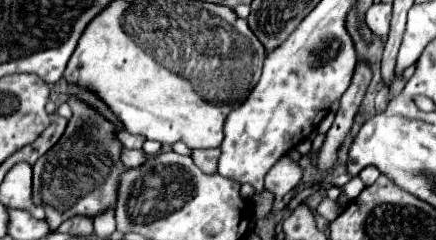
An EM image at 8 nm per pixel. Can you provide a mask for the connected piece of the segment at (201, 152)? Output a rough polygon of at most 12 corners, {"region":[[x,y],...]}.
{"region":[[192,149],[192,161],[216,173],[220,149]]}

